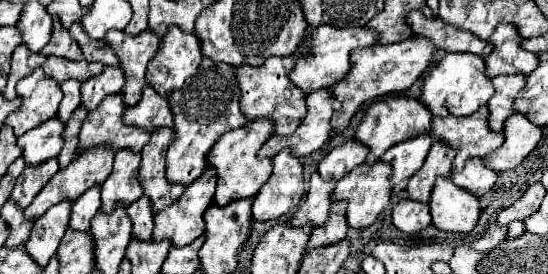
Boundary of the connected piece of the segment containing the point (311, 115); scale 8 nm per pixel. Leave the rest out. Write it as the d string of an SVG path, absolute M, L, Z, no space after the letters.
M327 89L309 93L305 97L305 105L307 105L305 121L301 121L295 133L289 137L269 137L265 145L259 149L257 157L261 159L273 157L283 149L289 149L291 153L295 153L295 157L305 157L321 149L331 139L333 129L331 129L329 117L333 115L333 111L341 109L341 105L333 101Z

